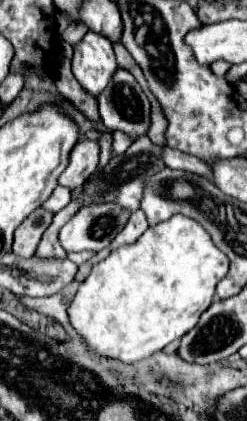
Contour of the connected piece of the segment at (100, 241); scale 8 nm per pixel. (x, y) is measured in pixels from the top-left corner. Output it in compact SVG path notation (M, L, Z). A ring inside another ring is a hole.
M92 204L80 208L58 232L58 240L66 252L106 248L126 226L130 214L118 204Z

